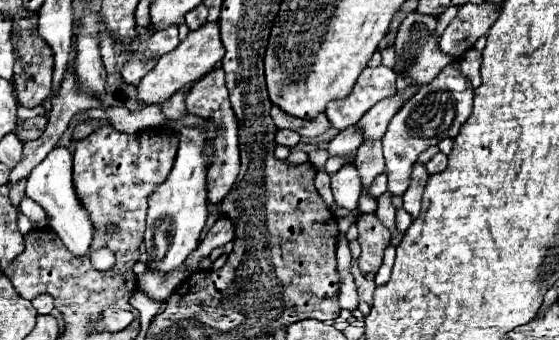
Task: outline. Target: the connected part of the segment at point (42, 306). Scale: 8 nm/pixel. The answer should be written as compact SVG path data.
M38 294L32 300L32 306L36 308L38 314L50 314L54 310L54 298L50 294Z

